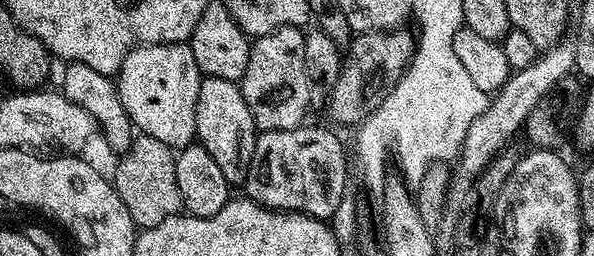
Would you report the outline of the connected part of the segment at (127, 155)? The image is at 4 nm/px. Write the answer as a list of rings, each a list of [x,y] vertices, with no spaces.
[[[140,134],[117,160],[120,161],[116,164],[116,173],[111,173],[110,179],[116,185],[118,198],[130,210],[137,229],[153,228],[158,222],[166,222],[166,218],[181,215],[184,203],[174,175],[176,152],[173,148],[166,146],[166,142],[158,142],[158,138]]]

